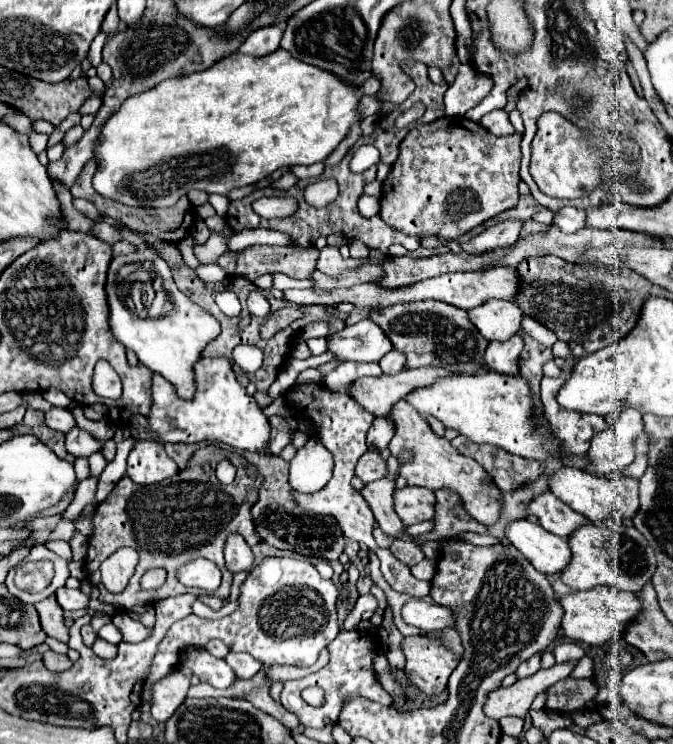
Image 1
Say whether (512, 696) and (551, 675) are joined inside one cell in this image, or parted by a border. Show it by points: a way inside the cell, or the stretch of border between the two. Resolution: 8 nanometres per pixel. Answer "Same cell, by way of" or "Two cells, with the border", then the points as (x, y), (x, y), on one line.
Same cell, by way of (532, 689)

